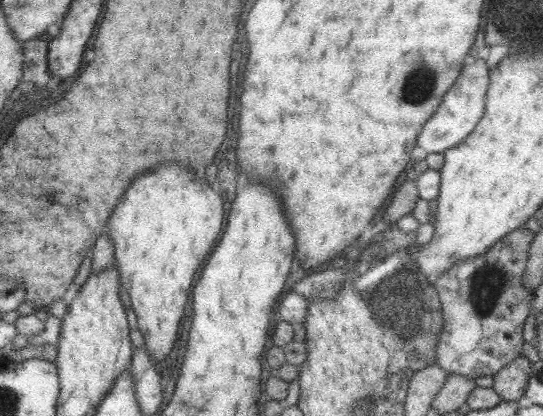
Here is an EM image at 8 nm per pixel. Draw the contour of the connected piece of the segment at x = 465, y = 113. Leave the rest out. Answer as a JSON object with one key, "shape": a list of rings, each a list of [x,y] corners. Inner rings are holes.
{"shape":[[[472,57],[466,63],[464,68],[460,69],[457,79],[452,86],[445,92],[444,100],[440,102],[432,116],[422,125],[416,145],[423,152],[441,153],[448,148],[454,148],[472,132],[472,129],[478,124],[480,117],[485,109],[484,98],[488,86],[488,66],[484,63],[484,57]]]}

